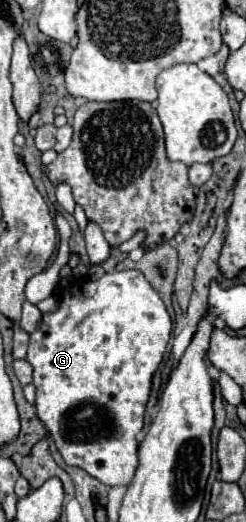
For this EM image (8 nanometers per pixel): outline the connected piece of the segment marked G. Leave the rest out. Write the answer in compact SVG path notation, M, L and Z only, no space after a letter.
M132 269L132 271L112 271L106 273L100 279L76 279L72 283L70 289L66 289L60 297L60 305L56 311L50 313L42 313L42 323L40 327L30 335L30 347L28 347L28 363L34 367L34 387L36 387L36 415L38 419L46 425L52 441L56 443L60 455L64 457L64 461L68 465L80 467L84 469L88 475L92 475L94 479L102 481L104 485L128 485L130 479L134 477L136 465L138 465L138 441L136 435L140 433L140 429L144 427L144 413L146 413L146 403L150 399L150 389L152 389L152 377L156 373L156 369L162 363L166 345L170 341L170 333L172 333L172 319L166 311L164 301L160 299L160 295L156 293L156 289L146 281L146 277Z

